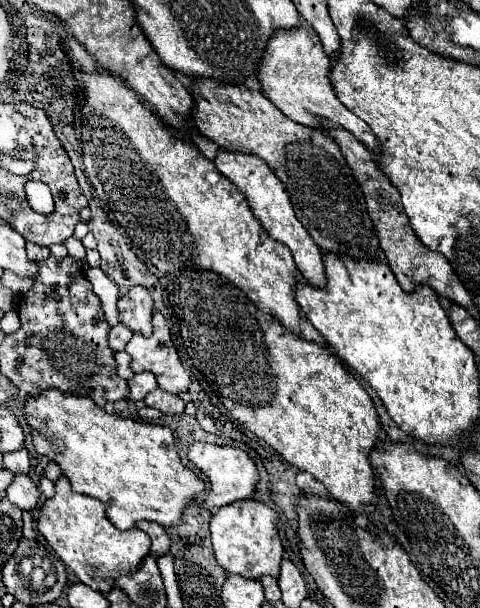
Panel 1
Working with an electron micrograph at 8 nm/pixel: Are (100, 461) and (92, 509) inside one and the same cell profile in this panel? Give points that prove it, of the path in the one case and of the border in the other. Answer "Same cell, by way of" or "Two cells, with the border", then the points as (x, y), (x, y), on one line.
Two cells, with the border (63, 475), (66, 475), (68, 480), (70, 480), (74, 492), (100, 500), (105, 506), (108, 520), (118, 530), (126, 531), (137, 527)

